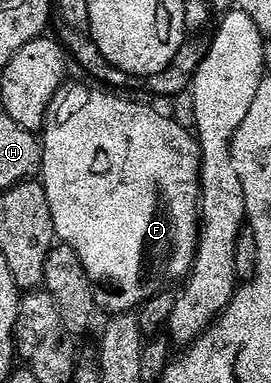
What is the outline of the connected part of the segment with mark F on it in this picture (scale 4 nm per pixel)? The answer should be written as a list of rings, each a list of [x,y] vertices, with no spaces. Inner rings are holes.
[[[72,86],[67,89],[61,88],[57,90],[56,95],[50,100],[48,111],[44,117],[44,125],[42,127],[42,137],[39,139],[41,148],[41,164],[38,173],[39,181],[44,187],[46,192],[46,200],[50,204],[50,216],[52,217],[52,233],[63,245],[74,248],[74,252],[78,256],[78,260],[82,260],[82,268],[88,273],[88,279],[93,282],[97,287],[105,286],[106,289],[98,294],[98,302],[101,307],[104,306],[110,310],[108,312],[132,312],[137,309],[141,304],[147,301],[148,298],[154,296],[161,290],[171,287],[176,282],[188,277],[189,270],[192,269],[192,261],[196,255],[196,236],[198,233],[198,211],[200,209],[200,143],[196,141],[195,133],[187,125],[183,126],[180,122],[175,122],[172,118],[167,118],[160,110],[155,110],[152,106],[147,106],[144,102],[131,102],[128,98],[123,98],[122,95],[116,94],[120,92],[109,92],[107,89],[95,90],[92,86]]]

